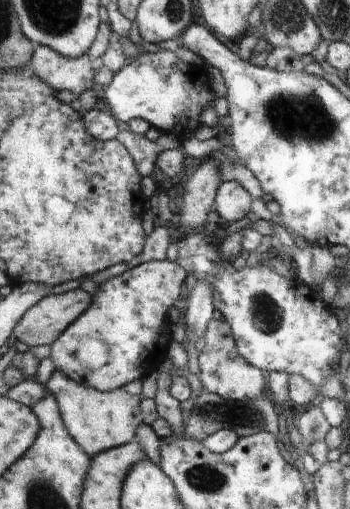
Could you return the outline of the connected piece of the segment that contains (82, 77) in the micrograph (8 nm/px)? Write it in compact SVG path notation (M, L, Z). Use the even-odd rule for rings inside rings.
M39 44L34 49L30 66L55 91L68 90L80 96L94 86L94 72L90 61L92 58L89 54L71 59L63 57L49 46Z

